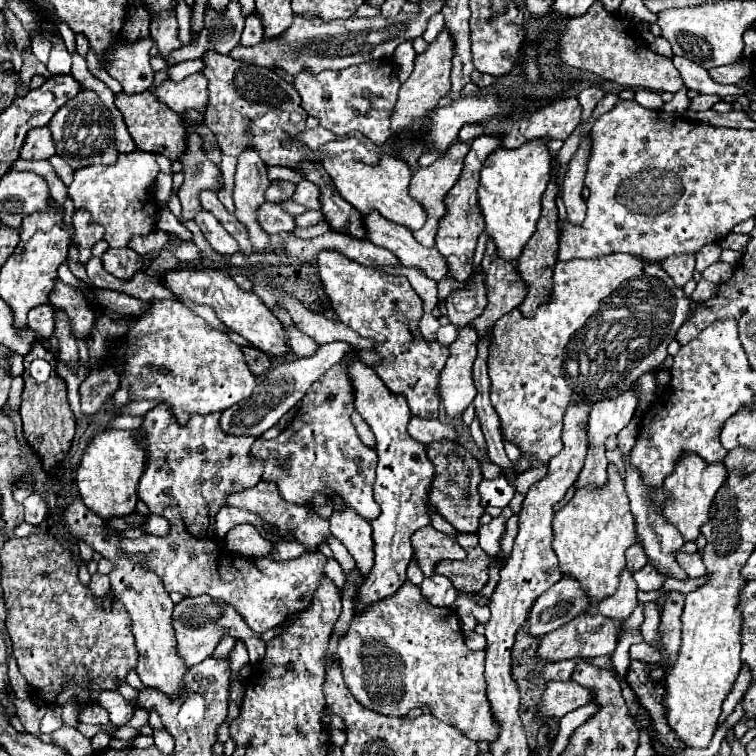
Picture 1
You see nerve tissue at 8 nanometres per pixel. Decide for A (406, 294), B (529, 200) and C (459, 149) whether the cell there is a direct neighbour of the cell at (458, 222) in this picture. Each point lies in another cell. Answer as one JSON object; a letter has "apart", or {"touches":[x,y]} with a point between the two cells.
{"A":"apart","B":{"touches":[478,185]},"C":{"touches":[446,195]}}

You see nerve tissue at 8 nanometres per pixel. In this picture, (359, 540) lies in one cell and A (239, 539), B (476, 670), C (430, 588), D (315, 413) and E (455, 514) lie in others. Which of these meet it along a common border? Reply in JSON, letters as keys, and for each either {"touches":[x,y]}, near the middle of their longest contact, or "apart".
{"A":"apart","B":{"touches":[360,570]},"C":"apart","D":{"touches":[355,510]},"E":"apart"}

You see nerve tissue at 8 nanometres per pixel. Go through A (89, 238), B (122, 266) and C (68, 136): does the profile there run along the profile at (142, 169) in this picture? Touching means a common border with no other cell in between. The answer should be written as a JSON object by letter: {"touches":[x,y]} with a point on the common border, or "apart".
{"A":{"touches":[93,220]},"B":{"touches":[119,247]},"C":{"touches":[99,164]}}

